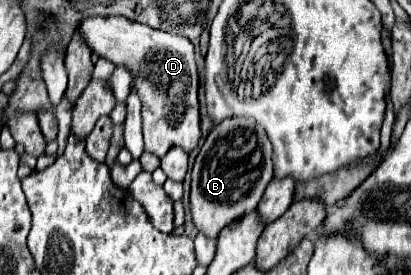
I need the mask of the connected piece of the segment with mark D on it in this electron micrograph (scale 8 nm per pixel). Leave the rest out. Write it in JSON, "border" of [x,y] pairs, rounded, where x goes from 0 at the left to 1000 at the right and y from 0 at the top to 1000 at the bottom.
{"border":[[[297,58],[209,65],[195,80],[195,116],[238,204],[277,225],[282,240],[307,240],[321,262],[326,313],[345,356],[345,487],[355,553],[389,575],[418,531],[467,553],[491,487],[482,407],[482,247],[467,153],[448,131],[316,80]]]}

